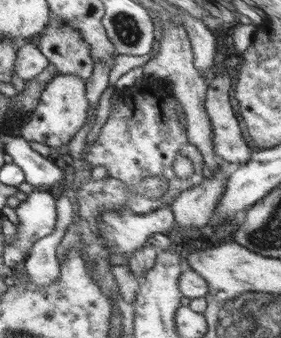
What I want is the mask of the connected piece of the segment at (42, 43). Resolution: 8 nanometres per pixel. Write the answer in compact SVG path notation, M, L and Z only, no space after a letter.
M51 16L35 42L48 61L56 66L58 74L78 75L84 82L92 77L96 65L91 57L90 45L74 27L62 25Z

